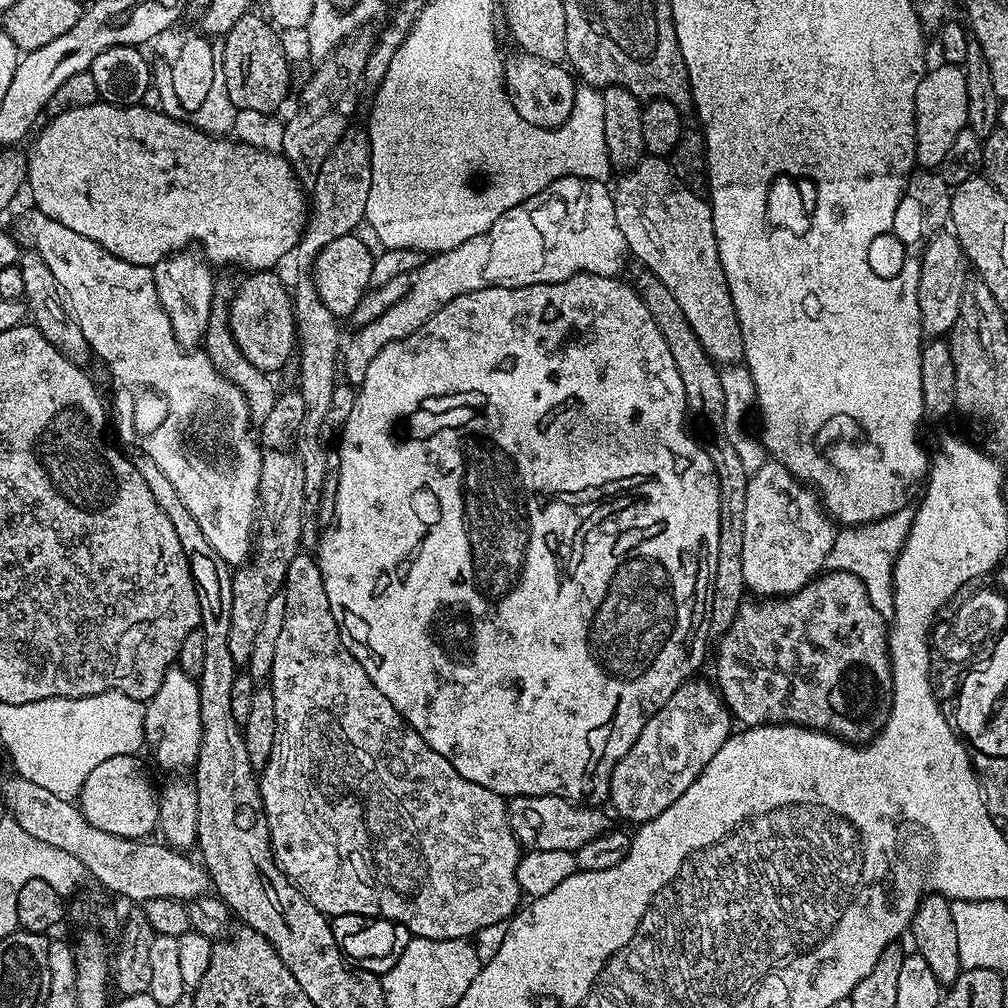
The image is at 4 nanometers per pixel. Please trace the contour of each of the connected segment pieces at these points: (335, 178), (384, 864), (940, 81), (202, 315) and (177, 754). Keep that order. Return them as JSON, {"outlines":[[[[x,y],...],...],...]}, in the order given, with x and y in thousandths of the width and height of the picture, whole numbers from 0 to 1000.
{"outlines":[[[[346,126],[338,134],[322,157],[312,180],[313,195],[309,195],[308,210],[298,239],[291,249],[285,250],[274,261],[272,270],[288,288],[291,312],[294,315],[296,349],[298,355],[298,381],[296,387],[305,401],[303,418],[317,419],[325,411],[331,397],[331,379],[335,377],[335,356],[339,345],[339,333],[335,325],[335,315],[317,298],[313,282],[310,278],[310,265],[313,254],[324,242],[340,234],[350,233],[356,222],[362,221],[363,196],[367,196],[367,177],[369,176],[369,150],[365,132],[360,126]]],[[[302,550],[288,558],[282,570],[280,582],[282,592],[282,612],[280,629],[272,640],[272,661],[268,672],[268,685],[272,688],[272,712],[274,731],[272,742],[268,744],[266,755],[257,767],[258,792],[262,801],[262,811],[266,813],[266,833],[270,836],[270,847],[278,862],[310,898],[328,911],[339,907],[375,909],[388,913],[398,922],[406,921],[410,930],[418,929],[428,933],[459,933],[471,930],[482,919],[501,916],[517,900],[518,886],[512,870],[518,848],[512,828],[504,818],[504,799],[501,791],[458,772],[438,748],[435,748],[412,724],[391,704],[387,692],[367,677],[367,669],[343,645],[337,632],[337,622],[327,605],[327,593],[323,593],[323,581],[319,577],[316,559]]],[[[934,63],[932,66],[922,66],[918,70],[909,94],[909,163],[914,168],[932,168],[939,149],[946,142],[946,137],[950,136],[960,122],[960,98],[955,66],[938,63]]],[[[194,248],[172,250],[170,254],[164,254],[162,258],[150,263],[161,308],[165,308],[169,315],[173,335],[184,347],[193,346],[201,338],[208,319],[210,297],[214,294],[216,285],[215,279],[210,279],[211,267],[207,259],[197,249],[190,249]]],[[[172,661],[143,704],[143,732],[163,762],[189,763],[198,747],[198,680]]]]}

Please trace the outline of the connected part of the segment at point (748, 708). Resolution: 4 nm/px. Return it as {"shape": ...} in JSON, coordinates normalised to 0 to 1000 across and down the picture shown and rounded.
{"shape":[[[818,566],[803,575],[795,587],[777,593],[762,593],[755,597],[746,593],[734,600],[728,617],[718,630],[713,632],[714,644],[710,647],[710,675],[712,686],[725,709],[738,720],[793,720],[808,722],[811,726],[822,726],[833,734],[860,736],[876,722],[881,714],[881,704],[885,696],[885,655],[881,652],[881,623],[879,612],[867,603],[860,591],[856,577],[843,567]]]}

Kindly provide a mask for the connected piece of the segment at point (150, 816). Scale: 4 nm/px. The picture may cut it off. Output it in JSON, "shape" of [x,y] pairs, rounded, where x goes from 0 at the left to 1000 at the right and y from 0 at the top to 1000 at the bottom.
{"shape":[[[127,749],[107,752],[91,764],[77,791],[77,800],[86,814],[97,823],[127,832],[144,832],[157,821],[157,788]]]}

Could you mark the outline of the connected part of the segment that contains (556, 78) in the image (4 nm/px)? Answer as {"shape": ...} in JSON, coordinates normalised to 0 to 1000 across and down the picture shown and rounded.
{"shape":[[[511,55],[503,57],[500,64],[500,86],[504,88],[510,109],[531,127],[558,126],[565,117],[571,96],[573,83],[568,72],[559,63],[547,63],[538,58]]]}

